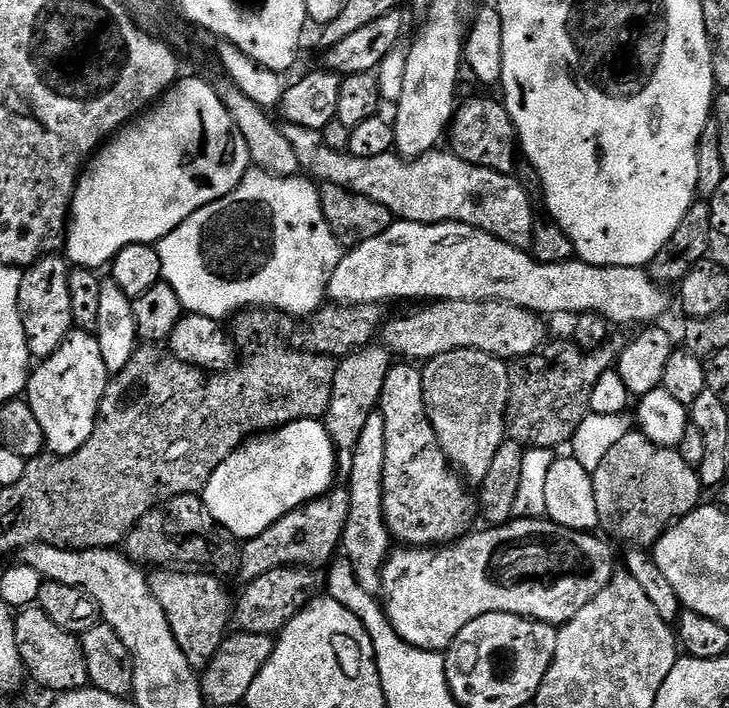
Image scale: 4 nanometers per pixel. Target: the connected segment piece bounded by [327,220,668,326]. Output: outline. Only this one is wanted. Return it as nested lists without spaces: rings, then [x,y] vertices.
[[[396,220],[378,238],[370,238],[370,242],[362,242],[357,248],[347,249],[341,255],[338,266],[328,283],[327,299],[340,306],[350,304],[378,304],[383,305],[384,300],[420,300],[416,302],[435,302],[437,300],[497,300],[503,304],[513,304],[519,308],[525,308],[531,312],[539,314],[541,317],[556,316],[559,312],[596,313],[603,316],[606,321],[616,324],[638,324],[637,326],[648,326],[653,322],[659,321],[659,316],[668,308],[668,296],[663,287],[657,284],[647,271],[640,266],[597,266],[587,264],[586,261],[579,258],[573,258],[562,262],[561,264],[539,264],[533,260],[531,255],[525,249],[515,248],[490,234],[486,234],[477,228],[471,228],[465,224],[455,224],[447,220],[445,224],[423,224],[422,222],[410,222],[409,220]]]

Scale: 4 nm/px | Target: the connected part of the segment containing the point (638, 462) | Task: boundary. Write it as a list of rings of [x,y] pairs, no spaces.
[[[633,430],[626,434],[624,438],[619,439],[610,452],[606,455],[606,458],[602,459],[599,463],[598,468],[591,472],[592,474],[592,485],[594,486],[594,503],[598,506],[598,522],[600,528],[603,531],[608,531],[607,535],[611,537],[613,541],[621,540],[622,543],[628,544],[624,546],[631,546],[636,550],[652,550],[655,549],[656,544],[662,538],[662,534],[667,528],[672,527],[677,520],[681,520],[684,516],[688,516],[695,508],[701,507],[702,500],[700,500],[700,492],[702,493],[702,485],[700,483],[700,473],[695,468],[686,466],[685,460],[680,457],[679,451],[674,448],[663,448],[658,446],[654,442],[650,442],[650,438],[646,438],[639,430]]]

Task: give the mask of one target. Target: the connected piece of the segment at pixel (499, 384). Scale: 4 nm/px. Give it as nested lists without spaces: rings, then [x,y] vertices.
[[[473,348],[438,354],[438,358],[423,365],[424,405],[436,442],[448,463],[465,481],[484,480],[494,454],[506,442],[508,369],[505,361]]]

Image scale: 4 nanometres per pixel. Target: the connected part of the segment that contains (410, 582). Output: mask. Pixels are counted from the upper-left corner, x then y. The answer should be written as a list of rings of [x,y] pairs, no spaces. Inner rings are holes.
[[[513,518],[507,524],[488,526],[483,530],[485,532],[469,531],[467,536],[462,536],[451,546],[444,546],[439,550],[433,550],[428,546],[423,548],[400,546],[389,555],[387,562],[384,563],[384,569],[380,571],[382,607],[394,630],[410,646],[418,647],[423,651],[443,653],[454,642],[454,638],[458,638],[458,634],[462,634],[462,630],[466,630],[466,626],[470,622],[474,622],[474,618],[482,618],[486,614],[494,614],[495,612],[509,612],[527,620],[537,620],[543,624],[563,626],[568,624],[584,606],[590,606],[590,602],[594,602],[594,598],[598,598],[598,594],[602,594],[602,590],[613,578],[614,567],[612,568],[612,552],[608,549],[609,541],[607,539],[604,539],[605,541],[599,540],[596,534],[592,532],[579,532],[561,524],[553,524],[547,518]]]

